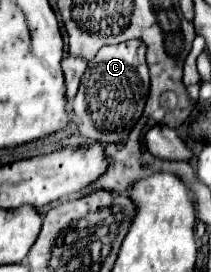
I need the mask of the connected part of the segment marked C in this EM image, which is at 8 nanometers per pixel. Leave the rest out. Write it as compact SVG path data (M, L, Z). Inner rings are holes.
M129 40L117 46L103 46L97 56L87 64L87 70L79 84L79 92L73 100L73 110L79 120L77 130L81 136L105 144L125 142L129 134L127 126L135 124L141 118L149 96L149 70L145 52L145 42Z

